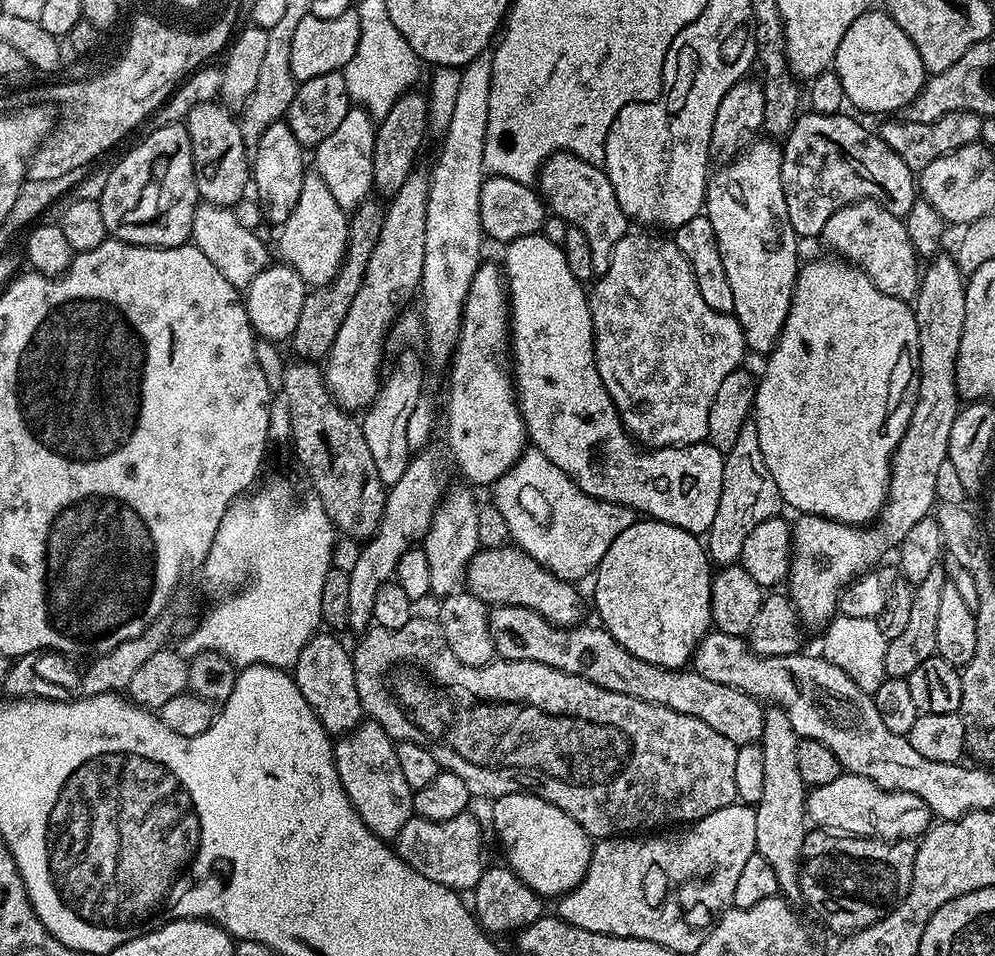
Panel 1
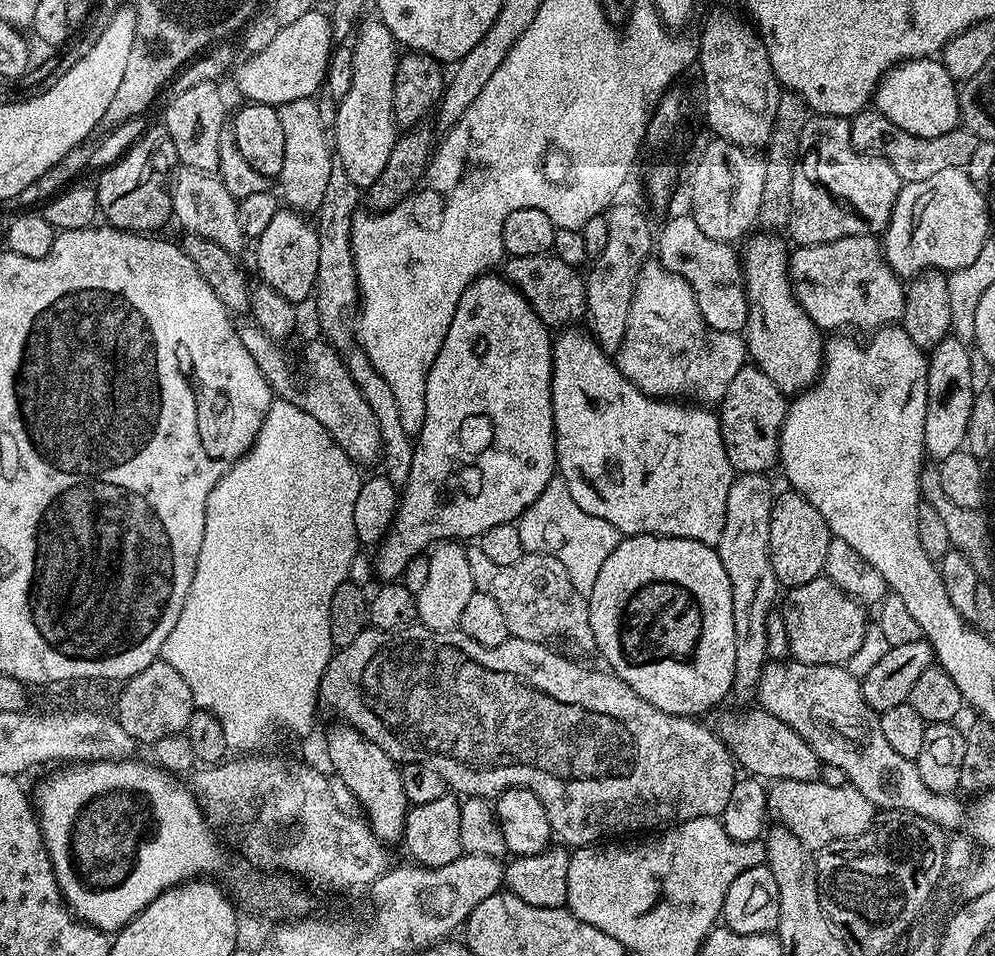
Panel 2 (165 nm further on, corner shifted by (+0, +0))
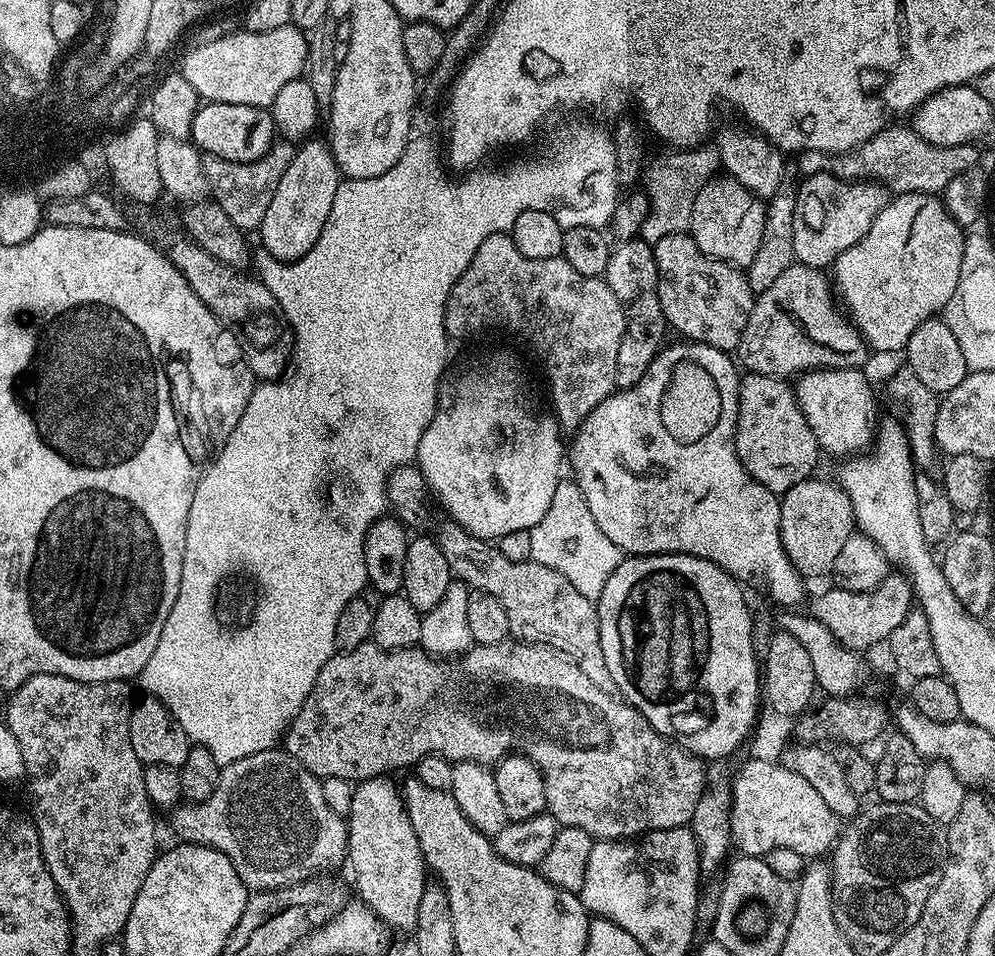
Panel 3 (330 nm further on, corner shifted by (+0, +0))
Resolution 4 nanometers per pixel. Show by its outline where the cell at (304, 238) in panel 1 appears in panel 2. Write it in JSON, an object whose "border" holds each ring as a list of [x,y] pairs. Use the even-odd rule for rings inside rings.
{"border":[[[298,98],[298,102],[279,105],[278,118],[282,121],[282,135],[286,142],[286,154],[278,177],[279,195],[289,209],[301,214],[316,214],[322,206],[334,153],[329,129],[322,126],[322,114],[318,114],[318,103],[313,98]]]}

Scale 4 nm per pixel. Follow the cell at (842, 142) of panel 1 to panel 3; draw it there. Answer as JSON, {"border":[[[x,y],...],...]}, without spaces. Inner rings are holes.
{"border":[[[825,170],[813,176],[804,176],[796,188],[794,210],[794,254],[796,260],[821,270],[835,265],[842,250],[850,250],[878,218],[888,204],[890,193],[882,184],[840,180]]]}

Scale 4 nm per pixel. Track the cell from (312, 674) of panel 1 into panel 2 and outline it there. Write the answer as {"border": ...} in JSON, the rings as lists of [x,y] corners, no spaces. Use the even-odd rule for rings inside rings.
{"border":[[[336,722],[328,732],[328,760],[332,763],[335,779],[350,786],[357,805],[366,817],[366,823],[372,833],[385,845],[399,841],[404,835],[404,816],[410,807],[406,794],[402,790],[400,768],[395,760],[390,759],[386,750],[378,750],[357,728],[346,722]]]}

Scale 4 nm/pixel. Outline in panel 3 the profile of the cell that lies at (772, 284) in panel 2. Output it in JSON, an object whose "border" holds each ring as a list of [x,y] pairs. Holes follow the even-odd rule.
{"border":[[[814,368],[810,372],[802,372],[794,380],[794,391],[796,401],[802,410],[802,414],[806,418],[806,422],[810,422],[810,430],[814,430],[814,438],[820,443],[821,449],[825,453],[828,452],[832,456],[840,456],[839,458],[852,458],[857,454],[863,453],[865,450],[871,449],[874,443],[876,429],[878,427],[878,419],[876,420],[876,392],[872,389],[872,384],[868,381],[867,371],[858,368]]]}

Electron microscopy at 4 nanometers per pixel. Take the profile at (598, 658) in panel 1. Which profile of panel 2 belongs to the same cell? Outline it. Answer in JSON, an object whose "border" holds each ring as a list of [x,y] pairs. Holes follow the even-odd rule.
{"border":[[[759,706],[752,707],[745,716],[739,716],[736,712],[724,712],[717,718],[716,724],[714,723],[716,735],[724,741],[737,765],[747,775],[765,782],[777,780],[806,782],[817,779],[822,762],[818,754],[814,754],[812,747],[793,728],[786,726],[786,722],[774,718],[774,714],[764,711]]]}

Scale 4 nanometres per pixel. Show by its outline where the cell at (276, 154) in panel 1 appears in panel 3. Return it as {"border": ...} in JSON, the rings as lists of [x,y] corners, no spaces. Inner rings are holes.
{"border":[[[204,102],[194,114],[190,139],[201,153],[216,156],[221,162],[249,164],[261,160],[270,151],[277,136],[276,123],[268,108]]]}

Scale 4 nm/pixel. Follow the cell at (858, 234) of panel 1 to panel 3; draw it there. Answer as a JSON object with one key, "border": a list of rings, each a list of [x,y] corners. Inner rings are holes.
{"border":[[[793,262],[766,291],[759,293],[753,299],[750,322],[746,322],[744,337],[738,349],[738,364],[745,373],[795,378],[800,373],[810,372],[814,368],[863,369],[865,367],[864,363],[867,362],[868,356],[870,357],[870,349],[864,343],[864,338],[856,329],[856,325],[838,307],[833,285],[829,277],[827,280],[824,275],[825,273],[819,268]]]}

